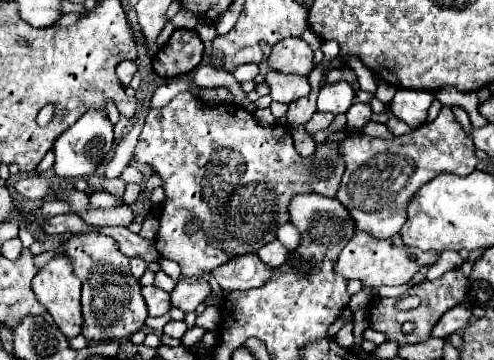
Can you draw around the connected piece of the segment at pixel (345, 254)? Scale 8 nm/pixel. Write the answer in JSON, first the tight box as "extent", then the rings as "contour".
{"extent":[334,232,438,288],"contour":[[[356,232],[350,242],[340,252],[334,272],[344,276],[346,280],[360,280],[362,284],[376,288],[376,286],[400,286],[406,284],[422,266],[430,266],[438,260],[436,252],[420,252],[418,248],[410,248],[402,242],[400,234],[388,240],[372,240],[368,234]]]}

